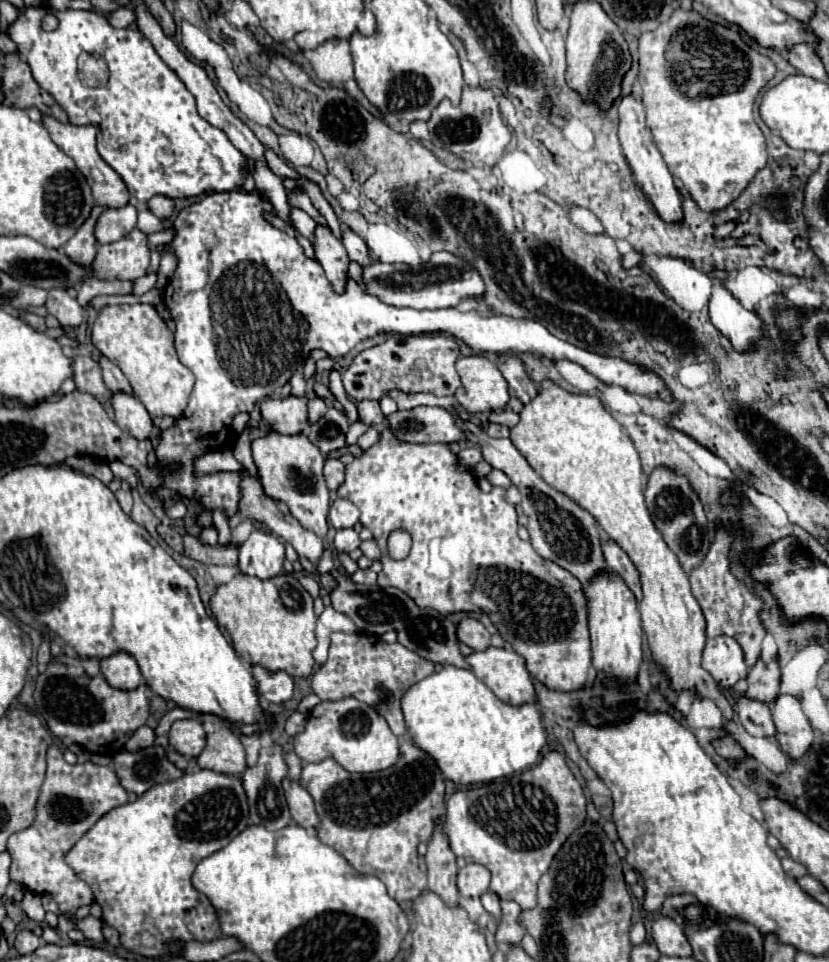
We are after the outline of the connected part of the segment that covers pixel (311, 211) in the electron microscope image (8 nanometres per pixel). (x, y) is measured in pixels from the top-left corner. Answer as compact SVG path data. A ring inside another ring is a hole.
M289 192L288 200L292 207L299 208L309 214L316 223L327 226L325 218L315 209L308 195L303 192Z

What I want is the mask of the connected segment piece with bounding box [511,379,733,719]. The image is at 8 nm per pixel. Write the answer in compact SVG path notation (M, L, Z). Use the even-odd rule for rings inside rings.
M541 381L541 389L535 399L531 399L523 411L519 413L521 421L511 429L511 443L521 451L521 455L529 461L529 465L545 479L545 481L571 498L583 509L587 509L599 523L599 527L629 555L637 571L641 573L643 585L643 601L639 603L643 631L647 635L653 657L667 669L671 677L671 687L677 691L693 689L697 697L713 699L723 711L725 719L733 717L733 707L727 703L723 693L719 691L715 679L709 671L701 667L701 657L705 649L705 617L691 593L689 575L681 567L677 555L665 543L661 531L653 525L649 509L643 497L643 479L641 479L641 461L639 453L623 431L623 427L611 417L599 397L595 395L577 395L561 389L553 381Z

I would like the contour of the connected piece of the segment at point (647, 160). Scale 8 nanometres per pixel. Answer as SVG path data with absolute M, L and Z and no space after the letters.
M635 93L623 95L619 101L619 141L621 141L623 155L635 173L635 181L641 185L643 193L649 197L649 201L653 203L661 219L681 221L681 195L673 183L673 177L657 145L653 143L653 135L645 123L645 105L635 97Z

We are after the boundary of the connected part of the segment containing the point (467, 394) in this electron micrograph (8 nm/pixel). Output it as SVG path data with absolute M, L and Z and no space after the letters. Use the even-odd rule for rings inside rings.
M469 355L457 359L457 373L461 377L461 389L455 391L455 399L469 413L499 411L509 401L507 381L501 371L483 355Z

